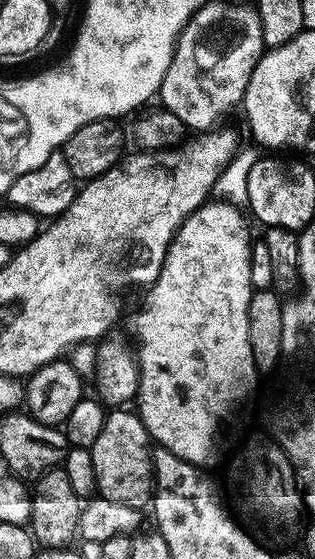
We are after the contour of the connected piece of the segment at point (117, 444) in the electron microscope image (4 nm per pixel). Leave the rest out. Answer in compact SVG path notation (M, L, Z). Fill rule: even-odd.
M113 410L106 415L101 422L99 438L95 438L95 446L89 449L91 462L95 466L96 491L103 498L111 502L119 502L119 506L131 506L141 510L148 505L153 498L153 454L151 451L151 437L146 430L141 417L133 410Z

